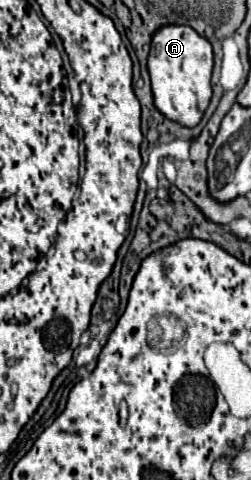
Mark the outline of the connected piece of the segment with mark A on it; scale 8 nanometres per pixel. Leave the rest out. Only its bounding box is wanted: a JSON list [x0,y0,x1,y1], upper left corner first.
[148,25,214,127]

